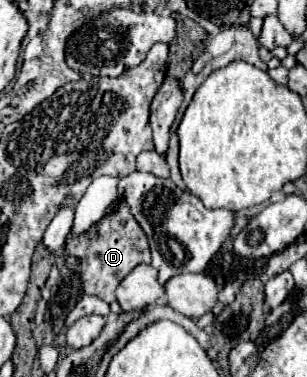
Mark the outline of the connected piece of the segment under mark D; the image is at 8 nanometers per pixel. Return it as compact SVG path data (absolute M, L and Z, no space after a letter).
M118 201L116 211L102 219L100 223L100 237L88 239L86 233L80 237L70 235L66 241L66 253L68 253L68 267L76 273L80 273L82 287L86 295L96 295L106 303L114 303L114 291L118 283L140 263L150 263L150 249L148 239L136 219L132 219L132 213L128 211L128 205L124 201Z

